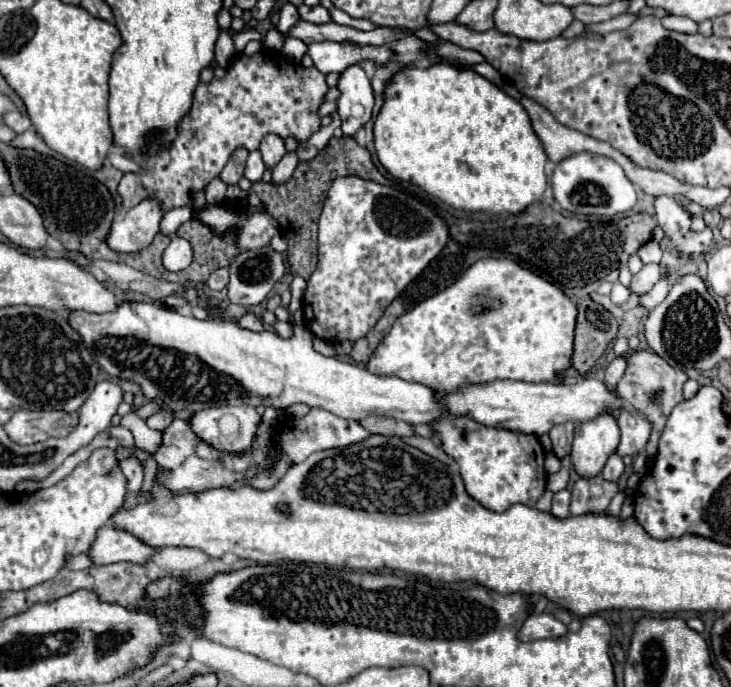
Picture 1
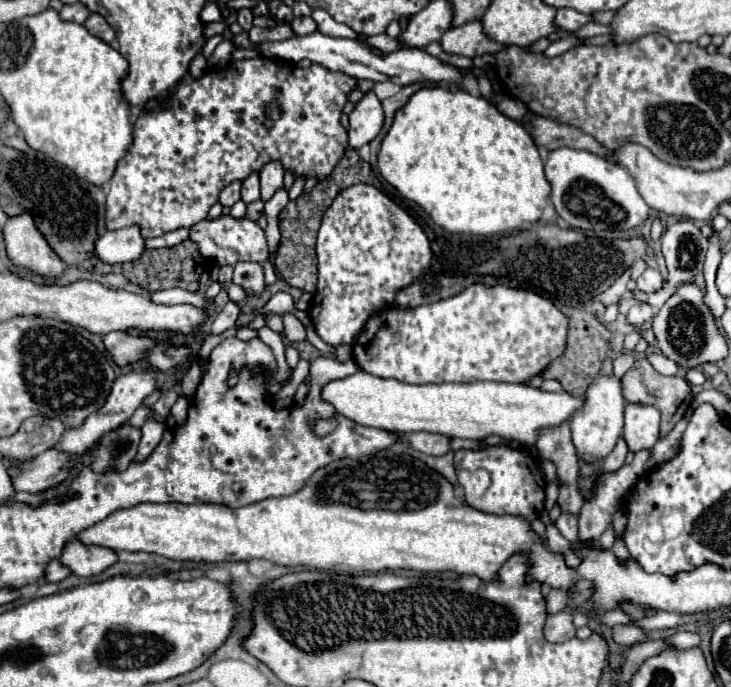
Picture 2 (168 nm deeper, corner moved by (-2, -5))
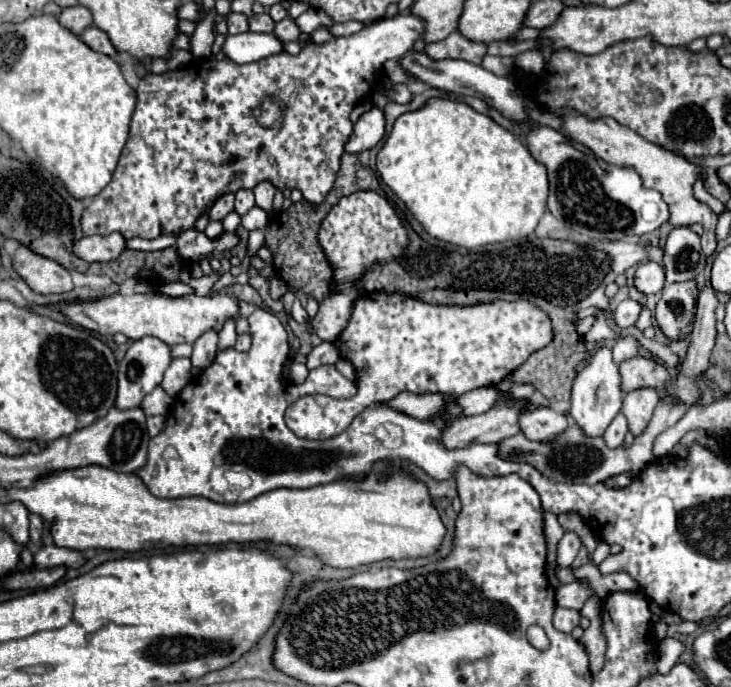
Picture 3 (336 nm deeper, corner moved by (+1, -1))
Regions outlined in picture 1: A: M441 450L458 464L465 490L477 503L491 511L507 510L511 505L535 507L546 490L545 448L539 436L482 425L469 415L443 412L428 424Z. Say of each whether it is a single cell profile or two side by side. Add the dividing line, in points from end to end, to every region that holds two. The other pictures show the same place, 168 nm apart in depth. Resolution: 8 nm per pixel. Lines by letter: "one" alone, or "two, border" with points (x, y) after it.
A: one

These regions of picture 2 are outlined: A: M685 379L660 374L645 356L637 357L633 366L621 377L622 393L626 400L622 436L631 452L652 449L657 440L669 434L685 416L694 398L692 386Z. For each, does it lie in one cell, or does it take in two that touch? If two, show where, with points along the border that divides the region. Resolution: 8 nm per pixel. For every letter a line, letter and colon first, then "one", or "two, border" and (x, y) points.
A: two, border (626, 403), (654, 405), (660, 414), (660, 436)

